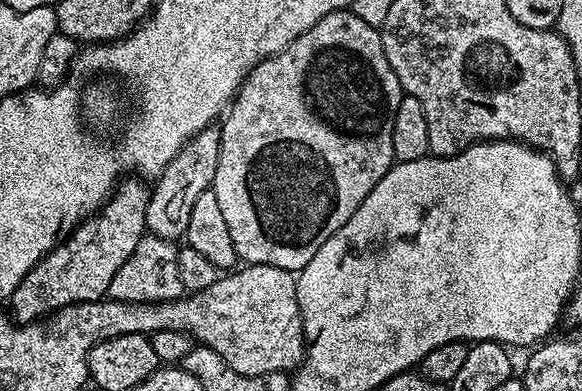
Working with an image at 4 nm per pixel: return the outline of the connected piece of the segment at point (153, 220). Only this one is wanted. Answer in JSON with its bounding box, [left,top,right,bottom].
[147,126,219,242]

